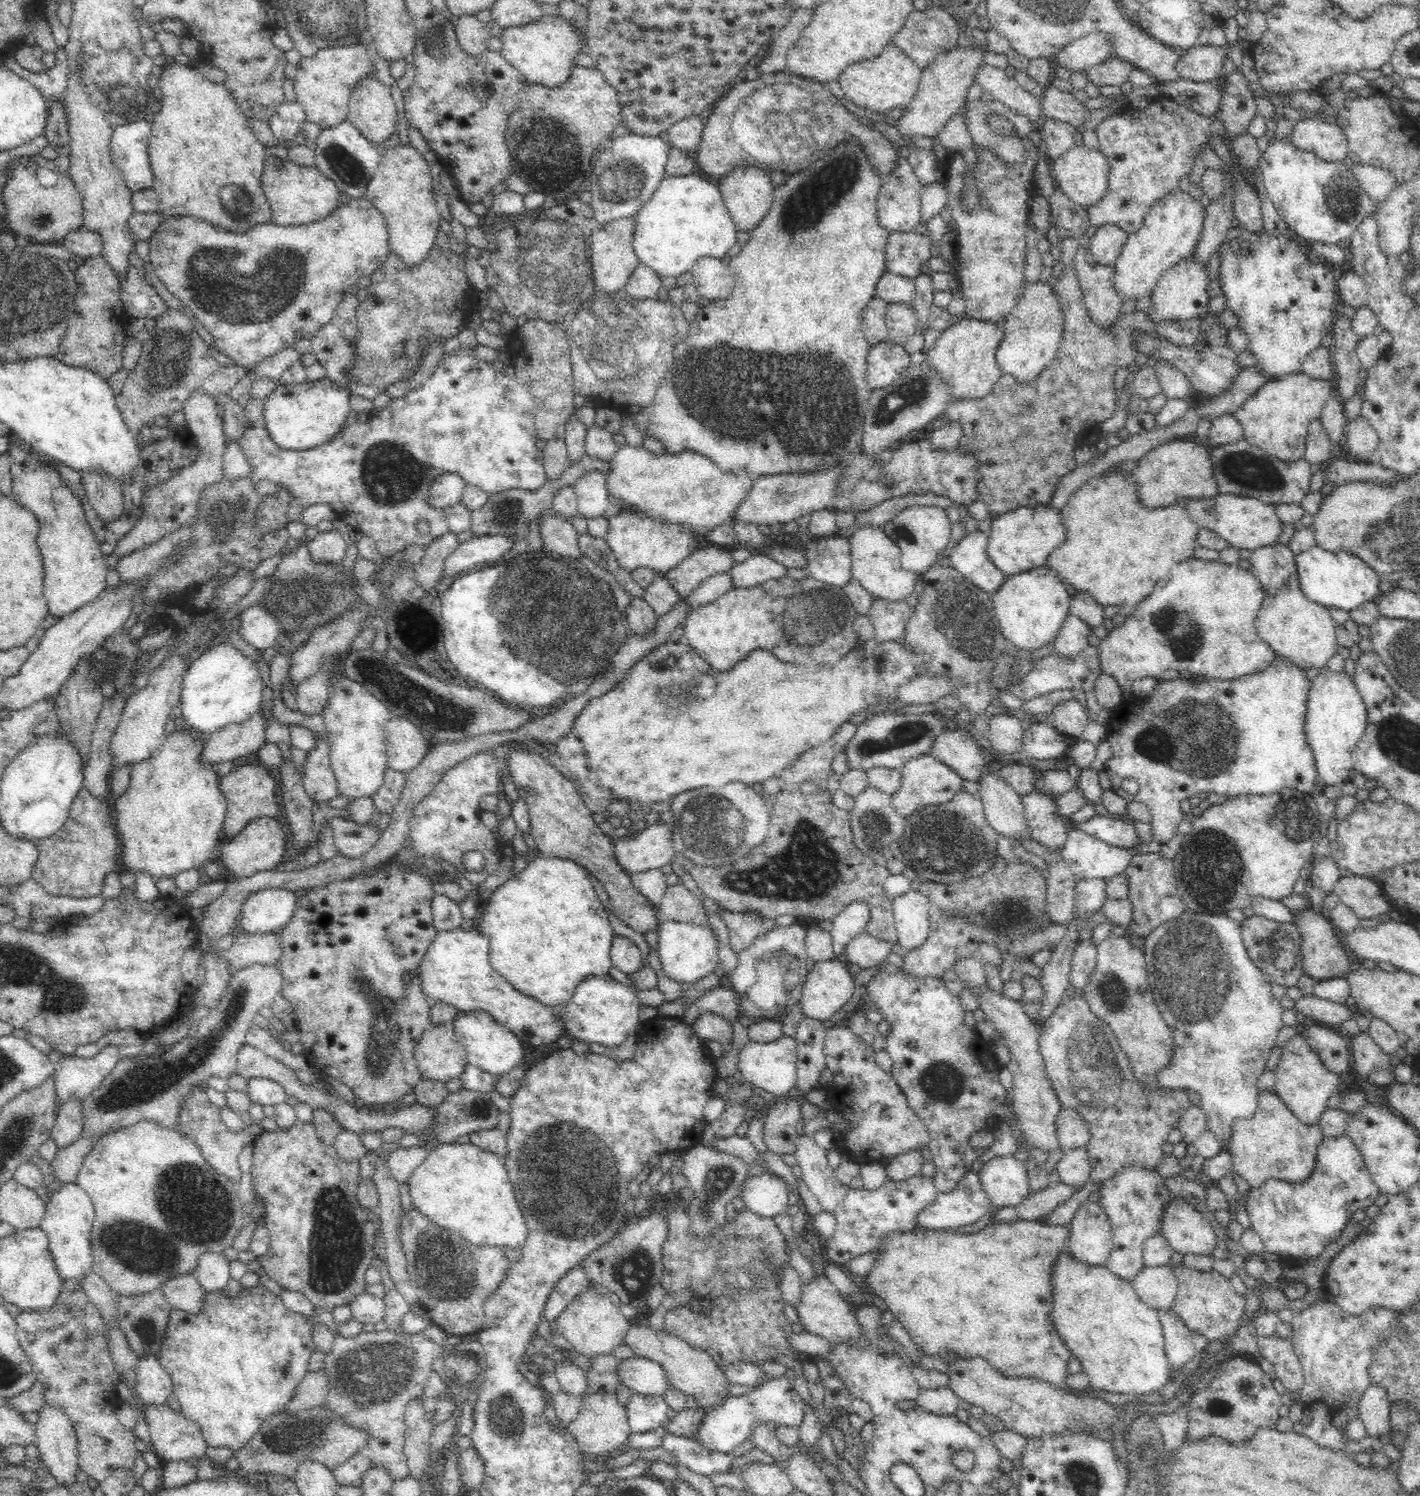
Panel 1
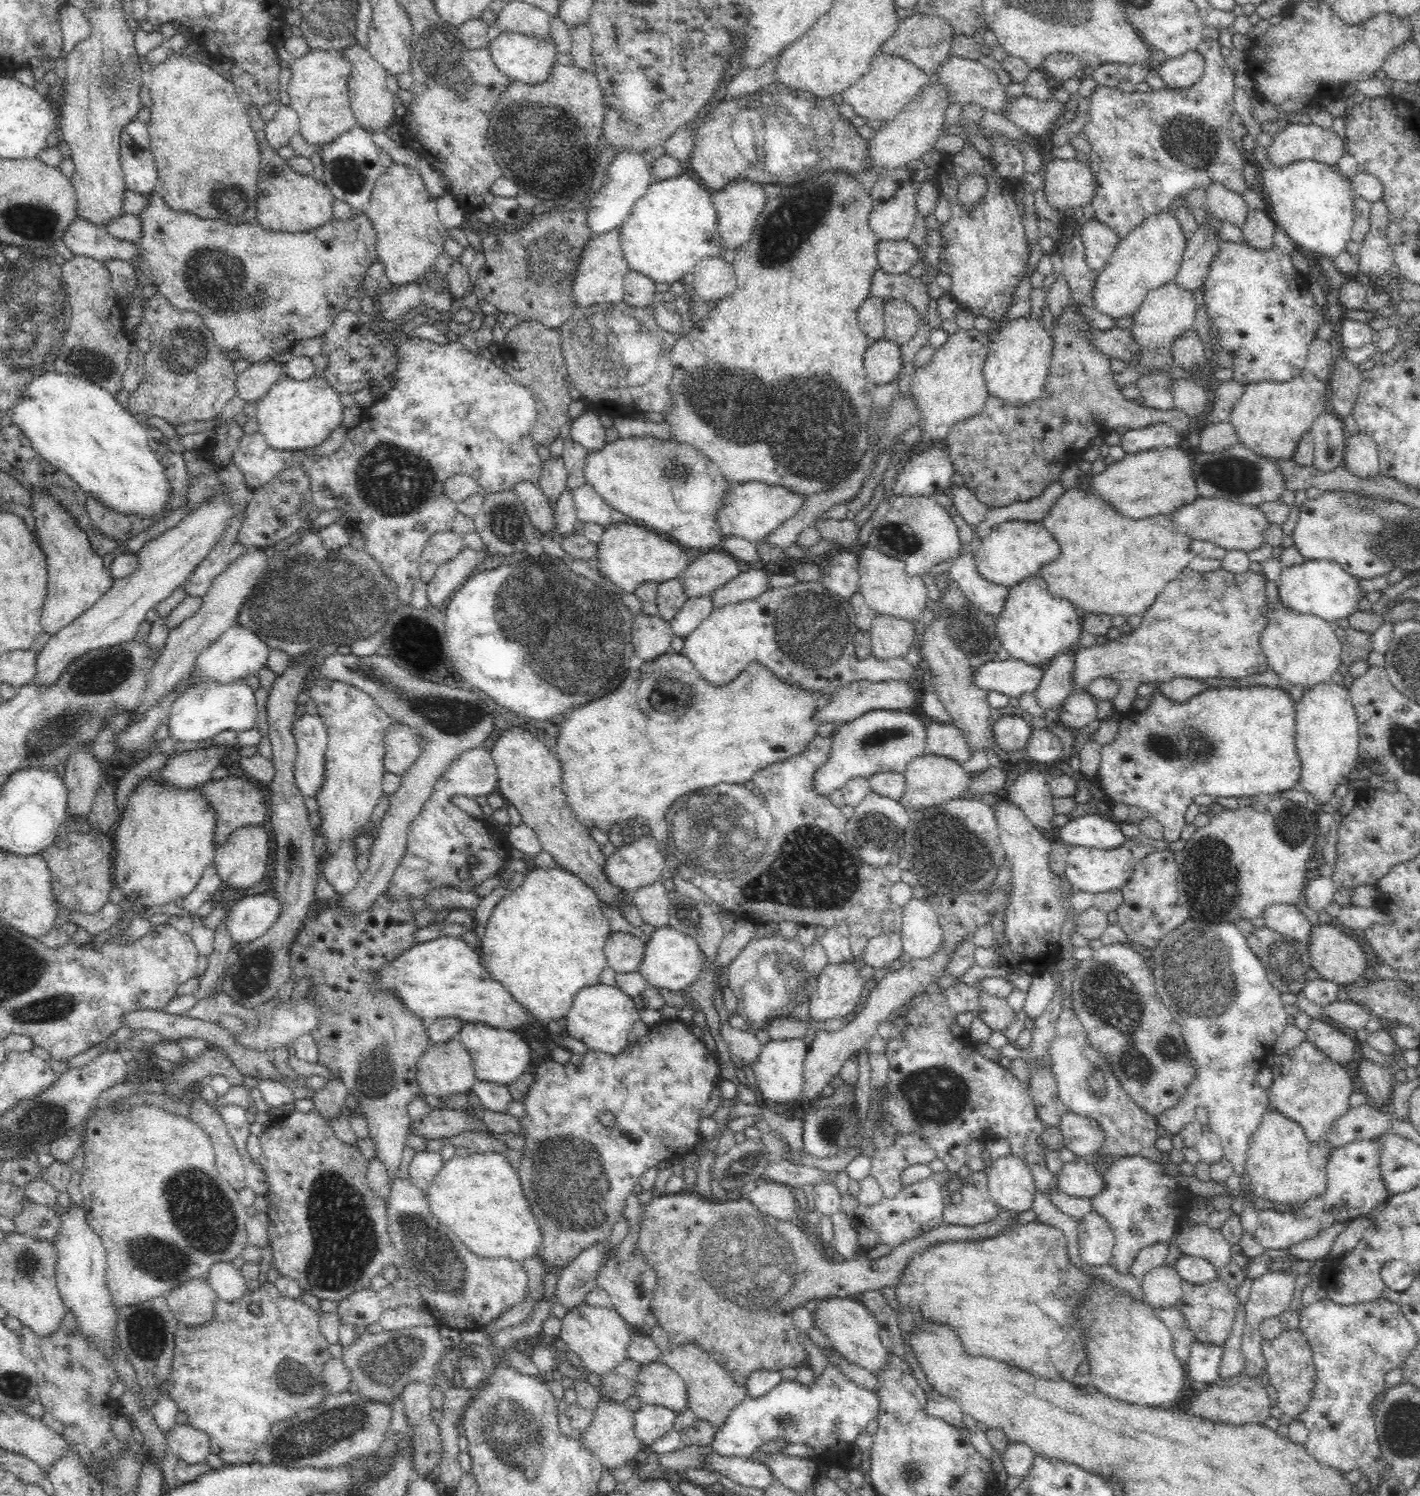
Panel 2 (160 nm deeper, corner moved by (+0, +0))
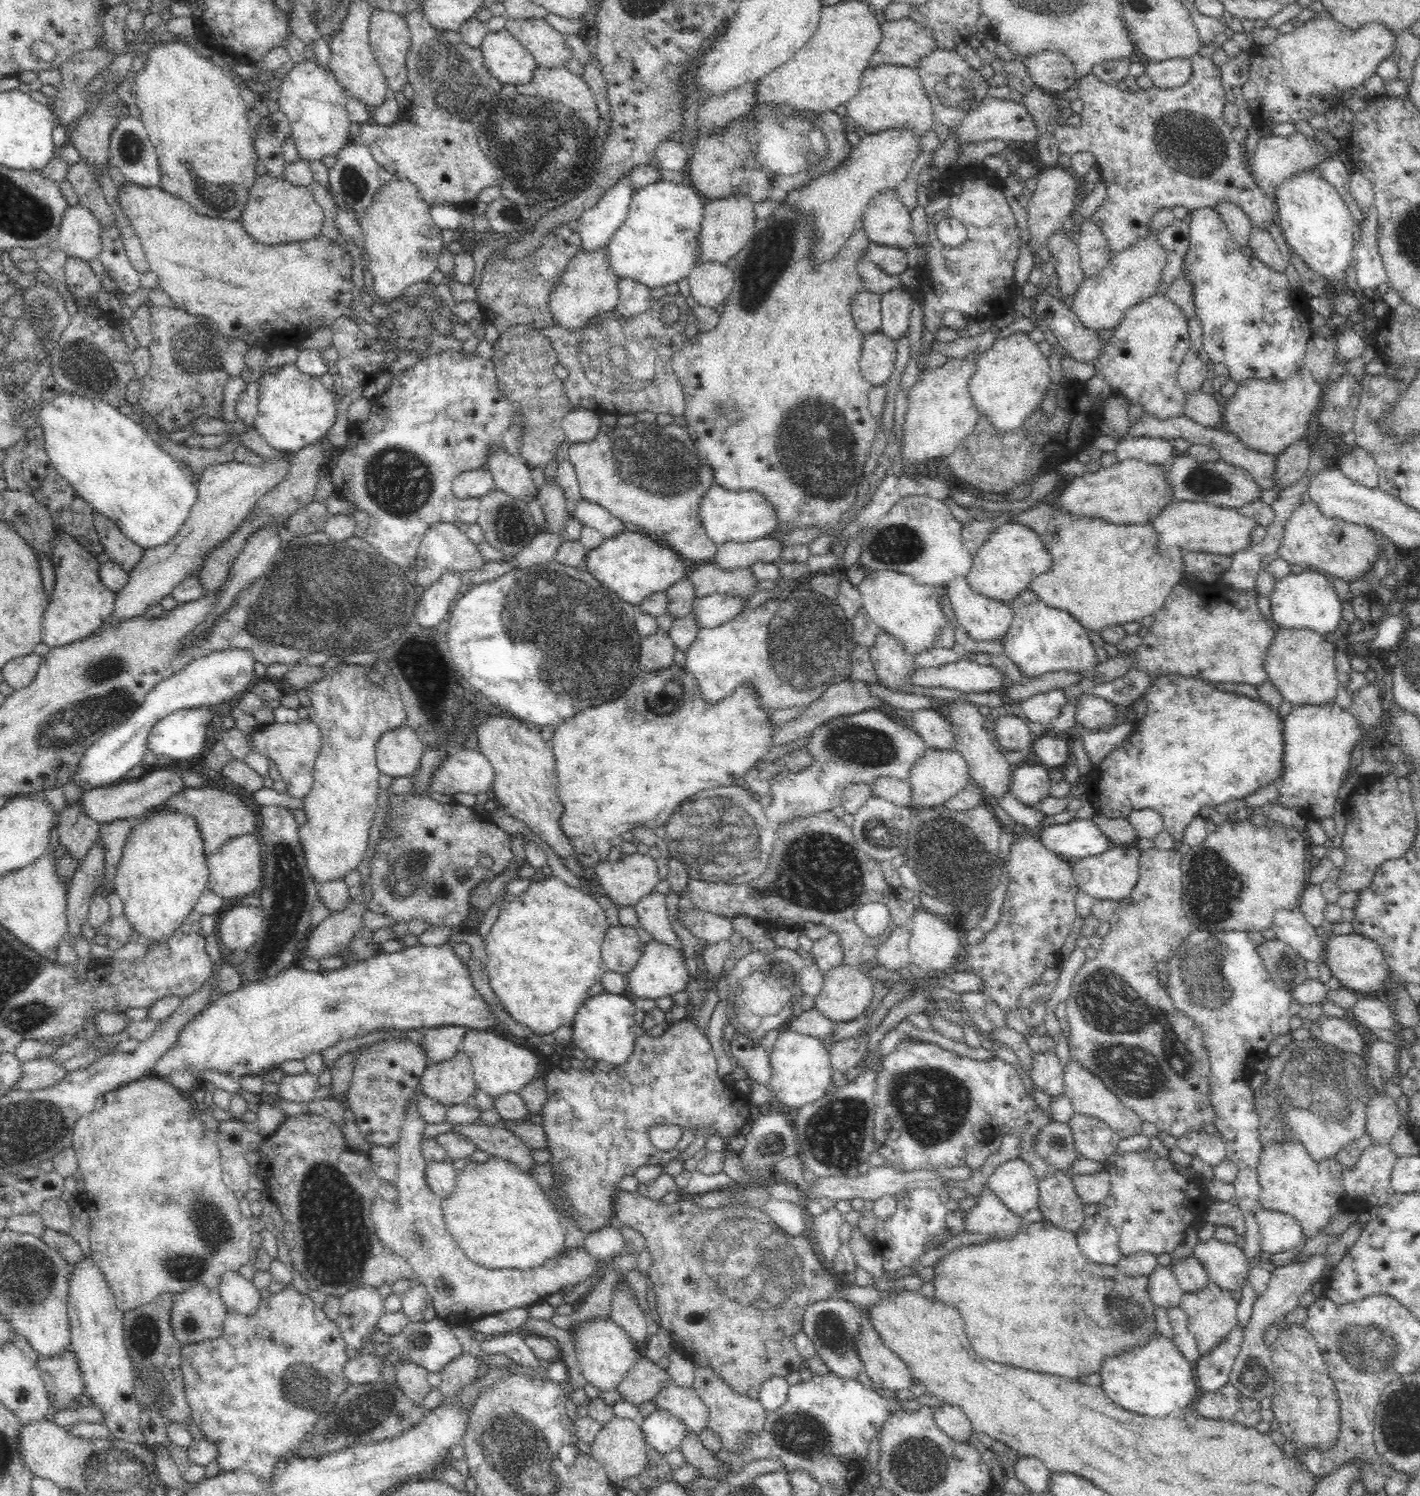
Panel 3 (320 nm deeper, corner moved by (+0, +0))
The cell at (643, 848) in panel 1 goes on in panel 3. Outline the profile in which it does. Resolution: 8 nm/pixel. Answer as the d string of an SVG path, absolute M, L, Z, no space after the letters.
M648 853L622 854L616 862L599 861L595 870L595 878L601 884L604 896L610 898L618 909L638 905L641 898L651 894L660 881L656 861Z

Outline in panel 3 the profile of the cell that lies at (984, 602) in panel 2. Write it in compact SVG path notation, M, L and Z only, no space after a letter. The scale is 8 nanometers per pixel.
M958 576L958 578L950 580L946 590L952 610L957 618L957 623L964 628L970 638L974 640L1002 641L1013 619L1011 603L1006 604L1001 600L992 600L983 594L974 592L966 576Z

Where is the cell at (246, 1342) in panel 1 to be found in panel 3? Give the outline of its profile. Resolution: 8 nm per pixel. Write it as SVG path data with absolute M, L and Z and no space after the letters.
M292 1284L284 1285L278 1293L272 1293L267 1299L261 1299L258 1310L250 1316L238 1314L232 1310L226 1310L224 1322L222 1322L222 1336L214 1340L206 1340L196 1344L181 1345L180 1368L185 1383L185 1394L191 1409L191 1419L198 1425L198 1429L204 1433L204 1437L218 1448L217 1463L221 1471L234 1472L245 1470L251 1472L262 1480L270 1480L276 1464L279 1464L287 1456L287 1453L296 1453L306 1438L313 1436L315 1425L321 1417L333 1412L338 1398L351 1386L343 1374L342 1366L348 1362L346 1355L346 1341L342 1338L337 1321L328 1319L323 1307L318 1306L310 1295L302 1294Z

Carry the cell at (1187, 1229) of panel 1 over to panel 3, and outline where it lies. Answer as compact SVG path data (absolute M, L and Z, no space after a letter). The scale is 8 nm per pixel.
M1214 1237L1207 1241L1199 1240L1193 1256L1204 1265L1209 1282L1217 1284L1226 1292L1241 1290L1254 1266L1236 1243L1216 1240Z

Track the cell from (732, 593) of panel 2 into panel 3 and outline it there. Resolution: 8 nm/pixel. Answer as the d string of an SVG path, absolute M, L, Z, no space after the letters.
M712 594L695 598L691 613L695 616L699 628L714 628L726 621L732 620L743 611L748 598L741 596L726 596L725 594Z

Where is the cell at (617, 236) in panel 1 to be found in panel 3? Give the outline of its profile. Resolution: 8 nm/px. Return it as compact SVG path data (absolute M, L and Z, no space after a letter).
M607 246L592 252L581 250L566 265L549 296L549 309L556 325L578 330L594 316L614 310L620 294L617 284L621 278L609 268L608 255Z

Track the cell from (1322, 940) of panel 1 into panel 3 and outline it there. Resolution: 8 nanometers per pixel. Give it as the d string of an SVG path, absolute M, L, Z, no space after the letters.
M1355 933L1337 936L1328 934L1324 936L1324 946L1320 957L1322 963L1327 963L1332 975L1340 981L1342 987L1352 989L1361 995L1388 990L1391 986L1390 971L1382 954L1380 946L1366 936Z

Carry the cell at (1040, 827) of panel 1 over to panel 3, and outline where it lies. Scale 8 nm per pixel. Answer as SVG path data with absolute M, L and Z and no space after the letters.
M1040 764L1016 765L1011 774L1009 792L1024 805L1034 807L1039 800L1049 795L1051 780L1048 773Z

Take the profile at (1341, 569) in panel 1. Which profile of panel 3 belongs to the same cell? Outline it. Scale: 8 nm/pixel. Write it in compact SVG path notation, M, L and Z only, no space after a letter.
M1305 568L1298 574L1289 572L1288 576L1278 579L1269 597L1271 618L1282 628L1309 628L1318 634L1331 636L1342 619L1340 598L1332 583L1328 582L1326 575L1312 568Z

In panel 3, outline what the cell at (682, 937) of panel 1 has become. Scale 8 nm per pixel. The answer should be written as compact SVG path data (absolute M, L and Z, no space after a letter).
M654 941L644 945L640 960L626 975L629 989L636 998L646 998L654 1000L664 996L671 996L675 992L685 990L686 985L692 979L688 969L686 969L686 955L683 951L678 951L666 944Z

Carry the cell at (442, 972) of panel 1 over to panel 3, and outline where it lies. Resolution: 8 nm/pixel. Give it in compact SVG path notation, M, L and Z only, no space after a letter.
M442 944L441 946L410 946L408 948L402 948L400 951L392 952L392 954L378 954L378 956L372 956L368 960L362 960L356 964L351 964L347 967L341 967L339 970L324 971L324 972L310 972L310 970L302 970L302 968L292 967L288 968L286 972L280 972L278 976L269 978L265 981L256 981L248 983L247 985L240 985L236 990L232 992L220 995L216 1000L210 1002L210 1004L199 1012L190 1022L182 1028L180 1035L178 1036L178 1044L168 1049L153 1066L152 1074L160 1079L169 1079L170 1074L178 1072L178 1070L187 1070L188 1068L201 1068L201 1070L216 1070L220 1073L229 1072L234 1078L240 1078L246 1076L246 1074L262 1074L264 1071L278 1067L287 1060L302 1060L306 1054L312 1054L312 1052L322 1052L330 1046L334 1046L341 1040L353 1039L355 1037L362 1037L369 1033L380 1030L399 1030L399 1031L411 1031L413 1029L434 1029L444 1026L462 1026L468 1030L473 1029L476 1031L486 1030L488 1027L496 1027L501 1025L498 1017L490 1011L486 1001L482 999L470 978L468 970L468 964L463 963L454 953L454 950L450 944Z

